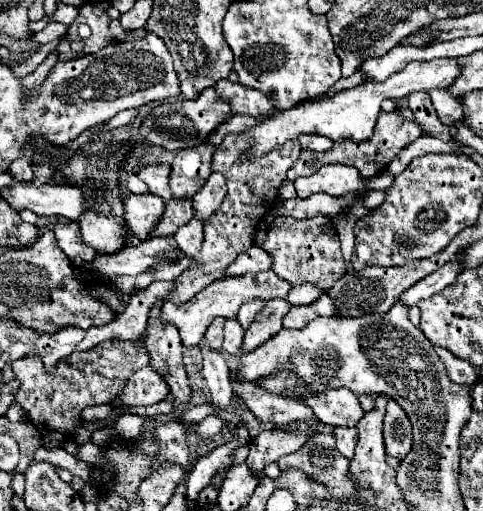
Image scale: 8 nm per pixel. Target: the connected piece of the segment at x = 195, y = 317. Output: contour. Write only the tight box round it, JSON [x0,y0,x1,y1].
[162,269,290,347]

